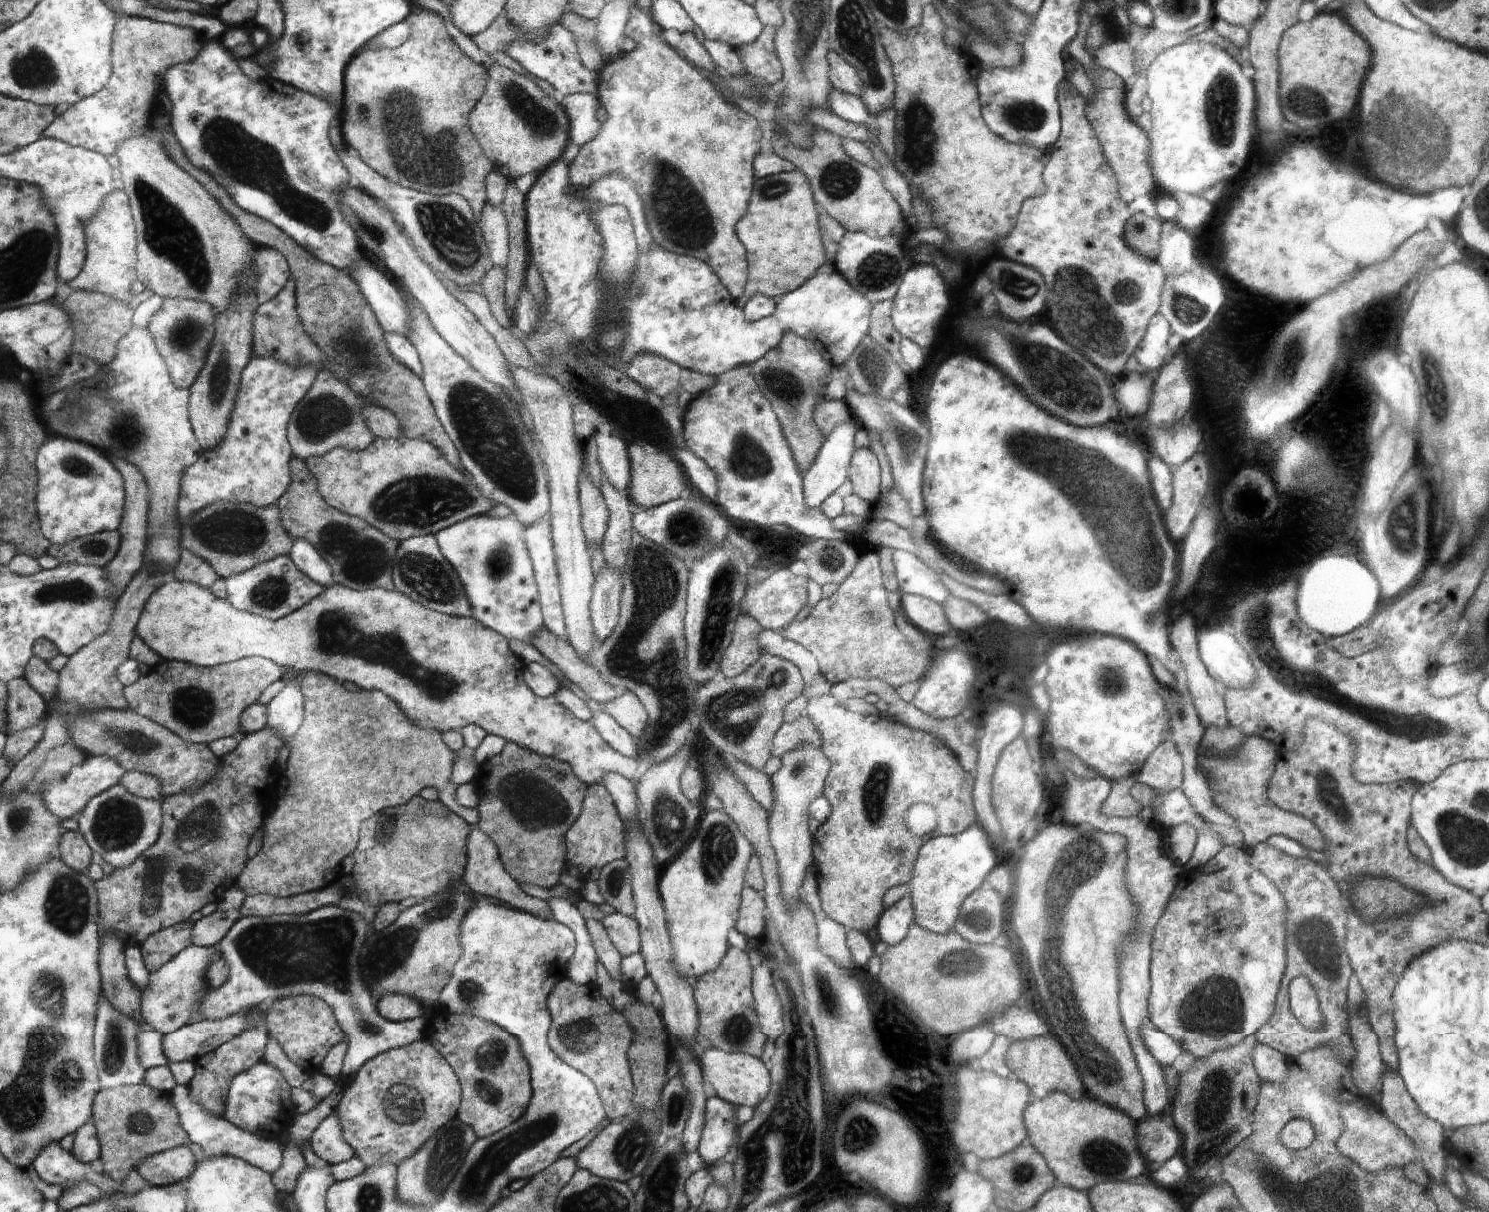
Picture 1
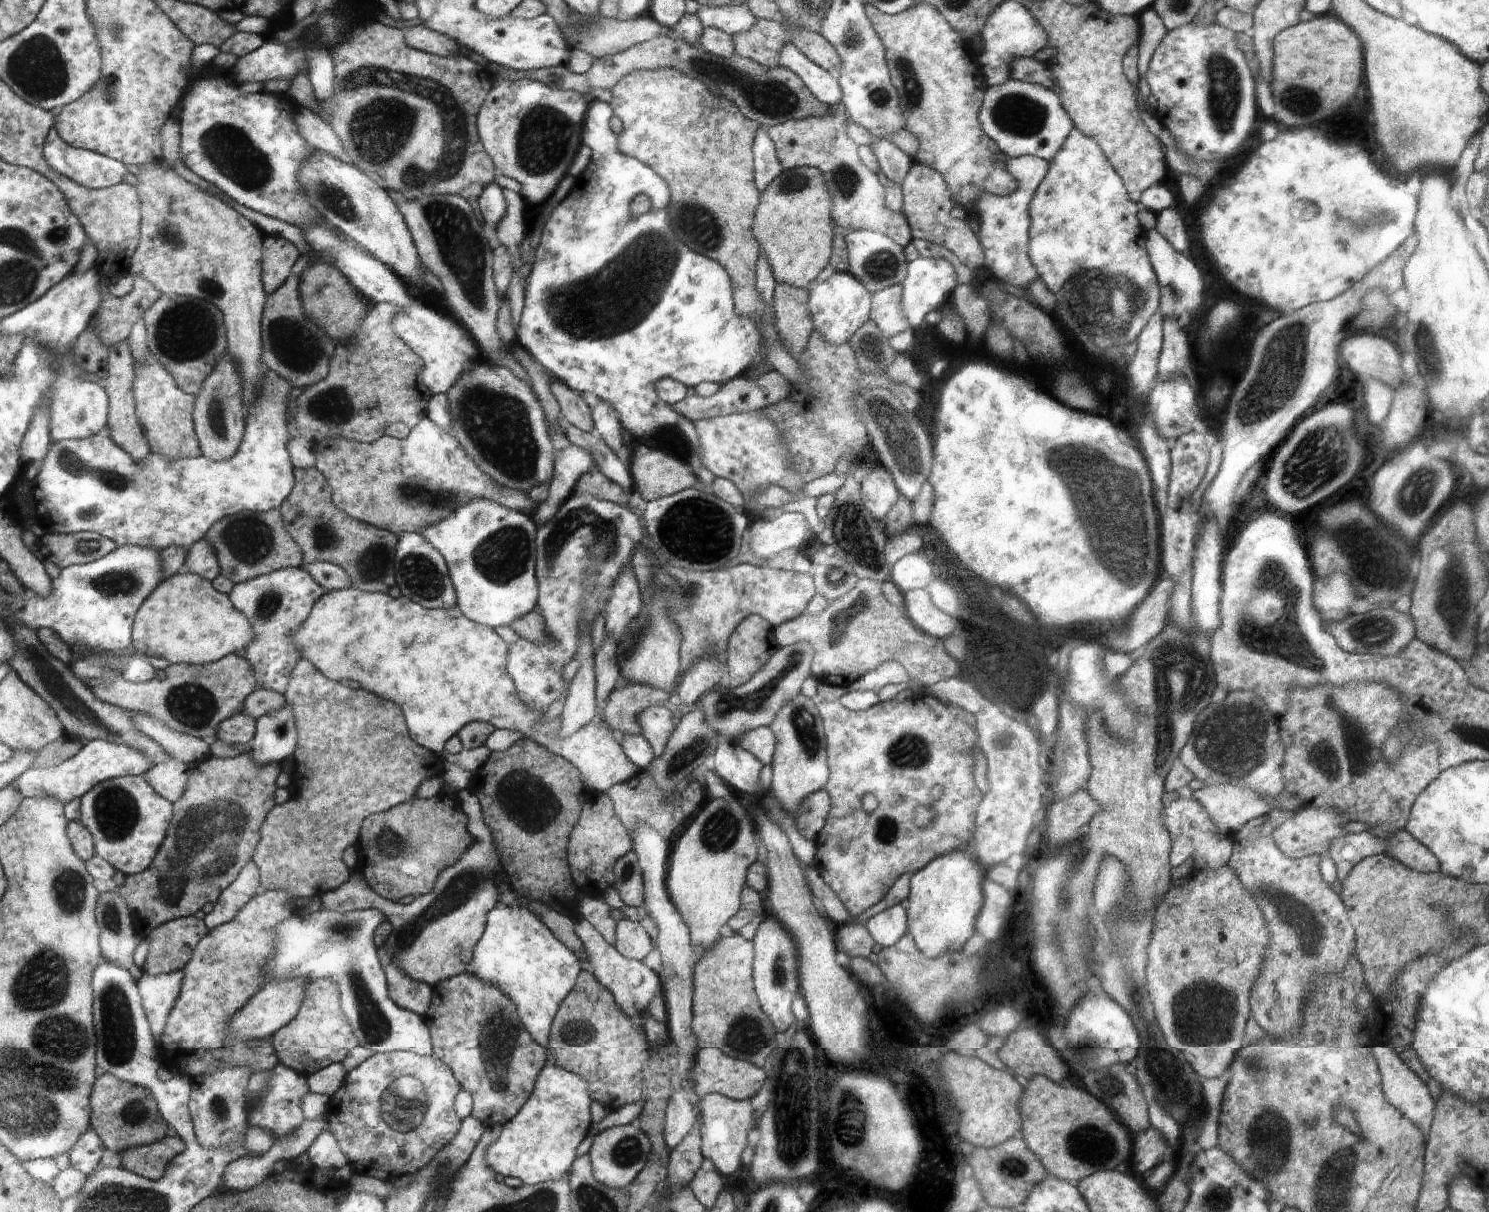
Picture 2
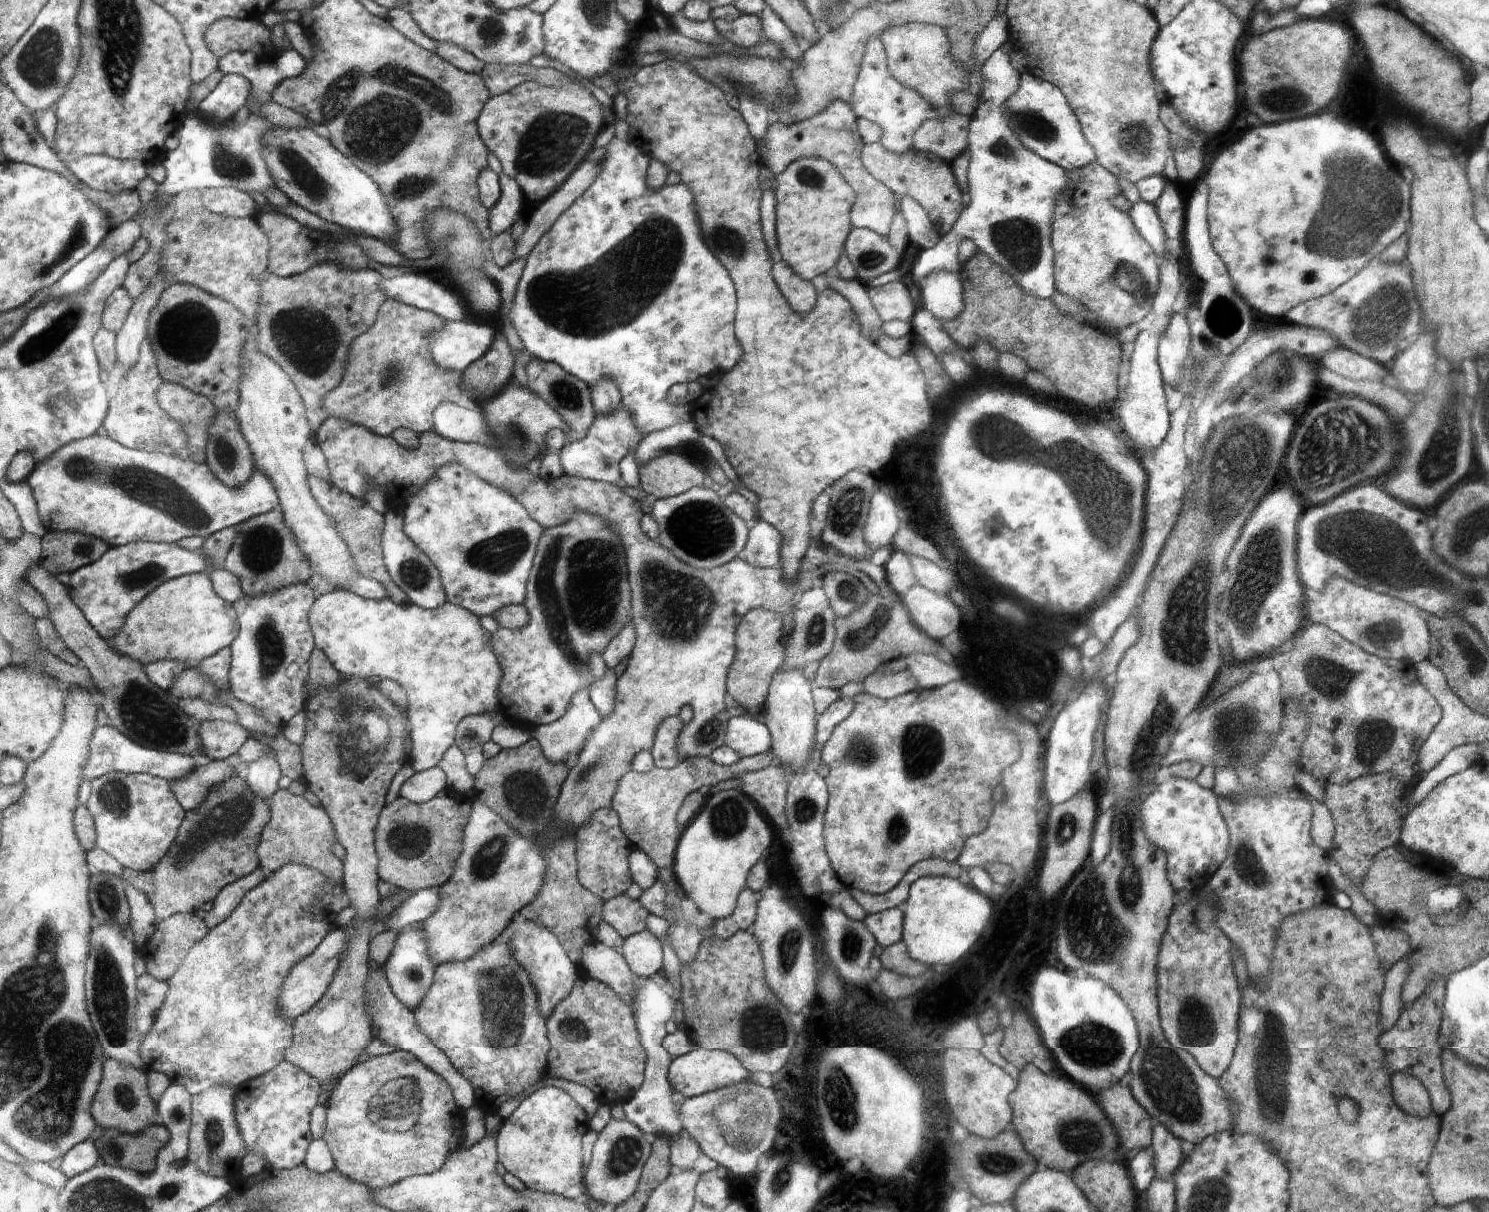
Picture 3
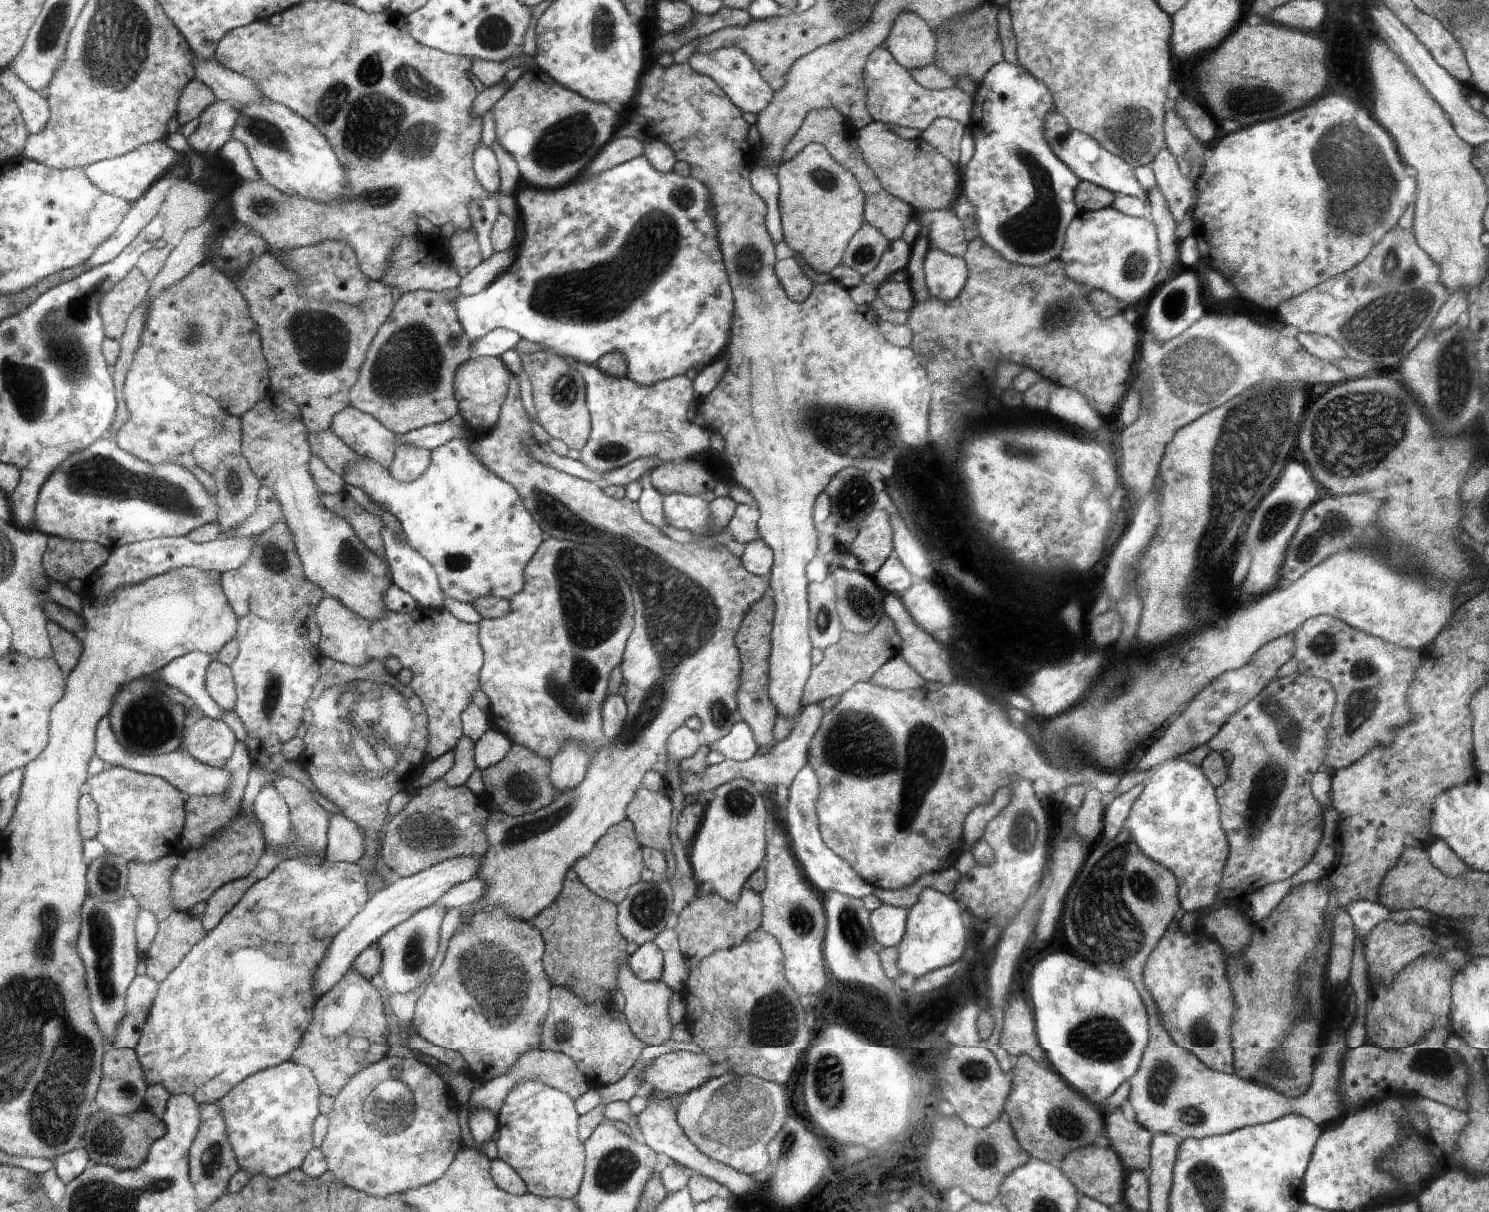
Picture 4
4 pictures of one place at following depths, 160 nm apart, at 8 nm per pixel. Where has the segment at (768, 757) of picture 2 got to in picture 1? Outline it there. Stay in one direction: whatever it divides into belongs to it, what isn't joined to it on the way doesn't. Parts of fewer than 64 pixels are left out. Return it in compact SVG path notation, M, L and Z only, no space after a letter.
M803 714L793 723L786 723L771 736L770 754L781 757L785 752L797 747L798 743L809 742L821 746L821 735L815 724Z

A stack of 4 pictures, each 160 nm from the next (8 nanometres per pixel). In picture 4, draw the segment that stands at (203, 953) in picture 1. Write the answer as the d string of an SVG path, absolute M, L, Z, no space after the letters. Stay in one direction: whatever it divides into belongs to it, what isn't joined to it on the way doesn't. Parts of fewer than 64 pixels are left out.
M136 975L128 987L125 998L125 1016L114 1033L112 1049L134 1049L142 1026L148 1022L149 1010L159 991L159 983L148 975Z

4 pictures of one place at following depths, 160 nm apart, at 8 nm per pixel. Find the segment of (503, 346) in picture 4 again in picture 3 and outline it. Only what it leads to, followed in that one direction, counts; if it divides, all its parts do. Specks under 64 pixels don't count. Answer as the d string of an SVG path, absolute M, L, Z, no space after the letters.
M445 321L445 330L431 343L435 361L447 369L462 372L491 347L496 328L490 324Z

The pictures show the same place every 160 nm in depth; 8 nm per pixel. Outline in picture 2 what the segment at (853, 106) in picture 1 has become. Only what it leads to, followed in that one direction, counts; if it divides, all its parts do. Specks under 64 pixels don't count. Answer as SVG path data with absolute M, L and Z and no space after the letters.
M786 40L779 50L779 64L790 69L806 85L806 88L825 105L833 107L841 102L842 89L837 73L814 64L792 41Z

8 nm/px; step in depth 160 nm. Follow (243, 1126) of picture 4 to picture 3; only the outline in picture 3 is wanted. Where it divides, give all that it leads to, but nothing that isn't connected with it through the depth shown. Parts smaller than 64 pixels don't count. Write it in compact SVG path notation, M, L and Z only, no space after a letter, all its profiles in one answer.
M278 1064L274 1072L238 1088L237 1124L248 1151L263 1156L271 1169L293 1169L305 1162L312 1144L312 1114L318 1106L322 1084L294 1064Z

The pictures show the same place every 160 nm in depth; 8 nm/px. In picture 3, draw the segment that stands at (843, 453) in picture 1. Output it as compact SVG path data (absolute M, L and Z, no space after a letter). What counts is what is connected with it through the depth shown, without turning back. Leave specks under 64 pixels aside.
M760 519L749 526L741 557L755 567L781 568L782 535Z

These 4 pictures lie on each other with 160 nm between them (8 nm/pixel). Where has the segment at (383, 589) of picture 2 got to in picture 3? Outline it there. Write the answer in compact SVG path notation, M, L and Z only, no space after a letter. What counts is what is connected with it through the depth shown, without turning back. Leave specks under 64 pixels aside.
M309 475L308 483L314 498L318 500L319 507L330 516L337 531L347 542L349 551L357 564L359 574L382 584L385 590L388 591L388 598L392 599L397 605L408 603L407 594L393 581L389 575L389 569L384 564L381 547L381 534L385 523L384 515L372 509L361 498L350 496L350 493L342 491L332 483L317 476Z

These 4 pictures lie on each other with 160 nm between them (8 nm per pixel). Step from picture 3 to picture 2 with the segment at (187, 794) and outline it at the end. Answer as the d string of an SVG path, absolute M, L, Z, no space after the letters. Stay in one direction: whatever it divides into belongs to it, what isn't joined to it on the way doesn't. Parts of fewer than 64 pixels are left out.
M172 757L171 762L158 762L152 765L142 777L160 796L172 803L182 796L190 769L189 764Z

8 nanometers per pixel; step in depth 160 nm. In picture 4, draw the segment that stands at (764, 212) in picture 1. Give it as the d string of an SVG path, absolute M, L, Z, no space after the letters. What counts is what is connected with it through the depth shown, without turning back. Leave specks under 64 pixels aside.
M810 143L775 170L779 182L779 209L783 240L794 250L796 258L819 273L830 273L843 262L845 251L854 235L864 226L865 193L859 180L834 160L825 145Z

